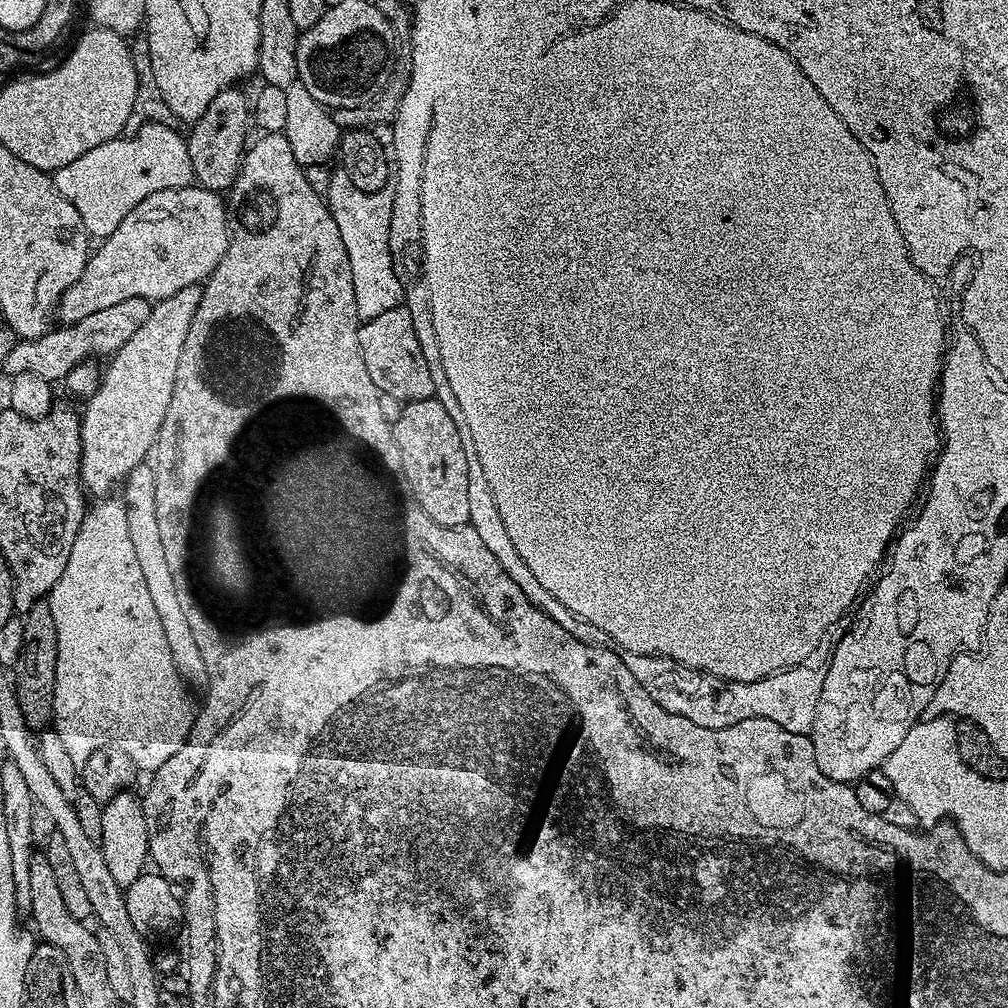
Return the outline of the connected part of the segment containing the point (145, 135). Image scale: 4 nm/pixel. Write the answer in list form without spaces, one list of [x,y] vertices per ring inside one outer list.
[[[168,122],[143,124],[131,134],[86,150],[82,158],[74,158],[74,162],[55,172],[56,189],[74,210],[78,210],[78,218],[82,218],[82,226],[86,226],[89,237],[114,234],[126,214],[150,194],[193,183],[188,141],[171,126]]]

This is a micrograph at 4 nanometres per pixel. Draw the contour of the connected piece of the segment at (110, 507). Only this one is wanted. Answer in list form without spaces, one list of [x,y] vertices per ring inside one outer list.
[[[112,494],[107,498],[100,498],[95,501],[96,504],[87,509],[84,514],[84,521],[80,524],[78,534],[74,538],[74,547],[70,549],[70,558],[66,562],[66,570],[62,570],[62,578],[58,578],[58,582],[54,586],[54,590],[48,593],[46,602],[50,606],[50,614],[54,614],[54,630],[58,630],[58,666],[56,667],[56,681],[54,682],[54,702],[52,703],[52,724],[54,731],[58,734],[58,738],[62,738],[62,743],[66,745],[66,750],[70,753],[70,758],[78,766],[83,766],[90,754],[94,754],[94,750],[99,748],[117,748],[122,754],[130,754],[130,758],[134,758],[137,769],[142,773],[151,774],[158,769],[167,765],[170,758],[174,758],[174,754],[184,751],[184,743],[188,741],[188,735],[192,733],[194,727],[194,708],[192,712],[192,700],[188,697],[190,691],[189,685],[186,683],[180,671],[176,668],[174,662],[174,654],[170,654],[170,642],[166,642],[166,630],[162,630],[162,618],[158,618],[158,610],[154,606],[154,598],[150,598],[150,590],[146,586],[146,578],[142,578],[142,566],[138,566],[138,554],[134,546],[134,538],[132,537],[132,521],[128,518],[128,505],[124,503],[119,495]]]

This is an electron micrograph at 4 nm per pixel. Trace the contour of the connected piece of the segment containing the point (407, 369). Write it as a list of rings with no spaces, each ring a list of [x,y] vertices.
[[[406,306],[386,310],[378,314],[378,318],[363,321],[358,331],[366,370],[370,370],[370,378],[380,393],[403,402],[437,395],[434,378],[430,378],[430,366],[426,366],[426,354],[422,354],[422,346],[418,342],[416,323],[414,318],[410,318],[410,310]]]

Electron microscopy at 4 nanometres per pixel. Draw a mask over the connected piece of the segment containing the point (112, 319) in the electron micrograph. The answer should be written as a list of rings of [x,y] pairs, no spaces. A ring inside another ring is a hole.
[[[126,298],[126,302],[118,302],[106,310],[98,310],[98,314],[89,314],[82,322],[56,326],[44,336],[34,340],[20,340],[10,354],[2,362],[5,377],[18,374],[38,374],[38,378],[46,378],[53,382],[63,381],[74,370],[74,366],[91,361],[92,356],[110,358],[130,342],[130,338],[150,318],[153,301],[146,298]]]

